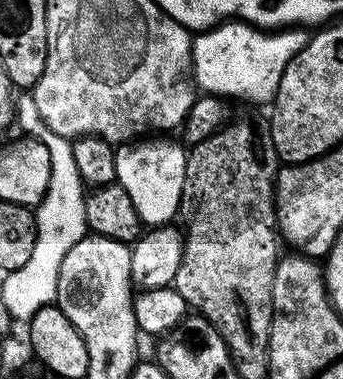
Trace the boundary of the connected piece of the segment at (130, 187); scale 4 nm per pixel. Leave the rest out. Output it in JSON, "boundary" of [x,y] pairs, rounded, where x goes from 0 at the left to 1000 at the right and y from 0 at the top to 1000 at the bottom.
{"boundary":[[[429,361],[414,372],[385,372],[350,385],[335,404],[338,475],[359,491],[364,509],[376,509],[376,530],[388,530],[388,551],[405,565],[408,591],[443,602],[496,591],[534,533],[545,398],[531,375],[496,377],[487,367],[496,364]]]}

